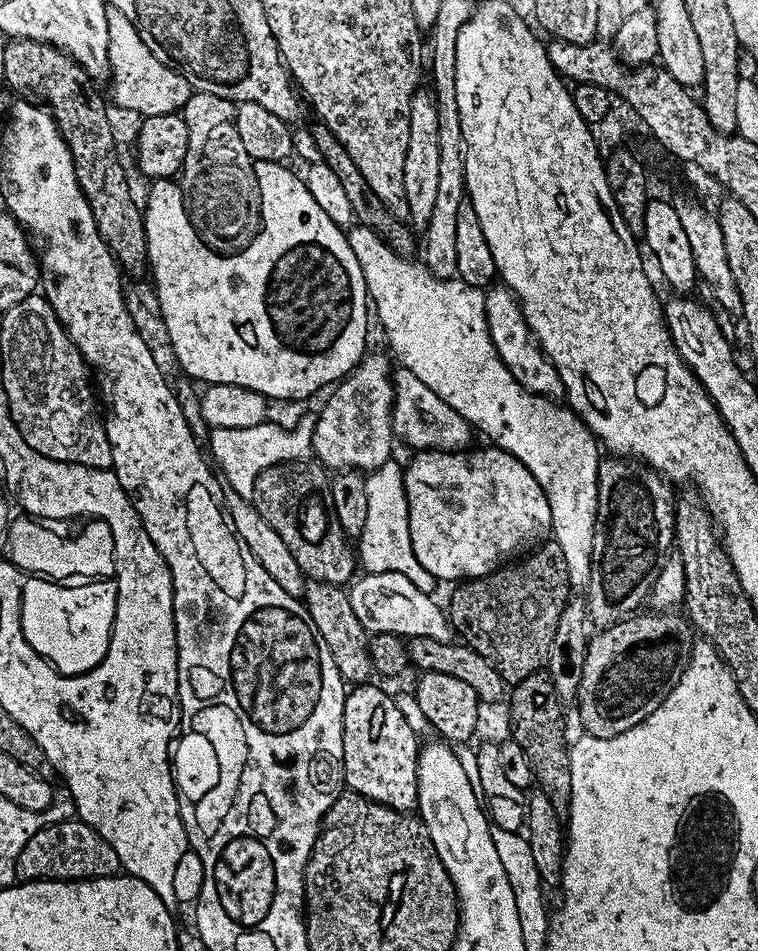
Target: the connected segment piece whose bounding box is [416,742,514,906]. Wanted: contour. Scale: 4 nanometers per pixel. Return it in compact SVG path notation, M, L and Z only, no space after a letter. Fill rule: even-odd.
M444 742L436 743L440 744L428 744L425 748L423 745L419 749L420 765L418 766L418 794L416 795L418 815L434 842L434 850L454 882L456 895L461 905L506 904L506 906L512 906L514 905L514 890L510 890L510 878L506 878L506 870L498 858L498 850L494 846L494 828L490 823L485 805L478 795L477 785L469 769L467 772L463 762L448 749L451 747Z

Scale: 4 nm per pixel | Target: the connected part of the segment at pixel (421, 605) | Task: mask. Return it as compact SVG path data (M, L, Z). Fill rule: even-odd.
M374 574L365 575L364 579L364 608L362 604L362 619L364 629L369 634L378 632L392 632L394 635L403 638L414 636L425 636L426 638L438 638L439 640L452 640L454 629L446 615L445 609L435 604L432 596L421 594L418 590L405 587L401 578L396 578L394 574Z

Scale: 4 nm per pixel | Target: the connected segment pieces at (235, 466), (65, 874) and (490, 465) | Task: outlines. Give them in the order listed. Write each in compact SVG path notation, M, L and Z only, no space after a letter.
M304 416L297 428L279 428L273 422L265 422L258 426L250 426L246 430L222 430L213 427L210 432L212 440L212 454L216 458L215 463L220 463L219 471L224 471L223 479L228 479L227 487L237 492L244 498L250 498L254 494L254 482L262 470L266 470L275 464L286 464L303 460L312 452L312 435L316 429L316 416Z
M79 818L49 823L18 854L16 874L21 881L29 880L91 880L98 876L115 876L121 871L114 846L106 842Z
M495 446L487 447L468 453L420 450L404 468L414 558L418 558L420 565L430 570L437 581L463 582L488 576L509 563L519 548L527 549L543 541L552 531L550 502L542 486L538 486L538 478L534 478L534 474L530 474L530 470L510 453Z

